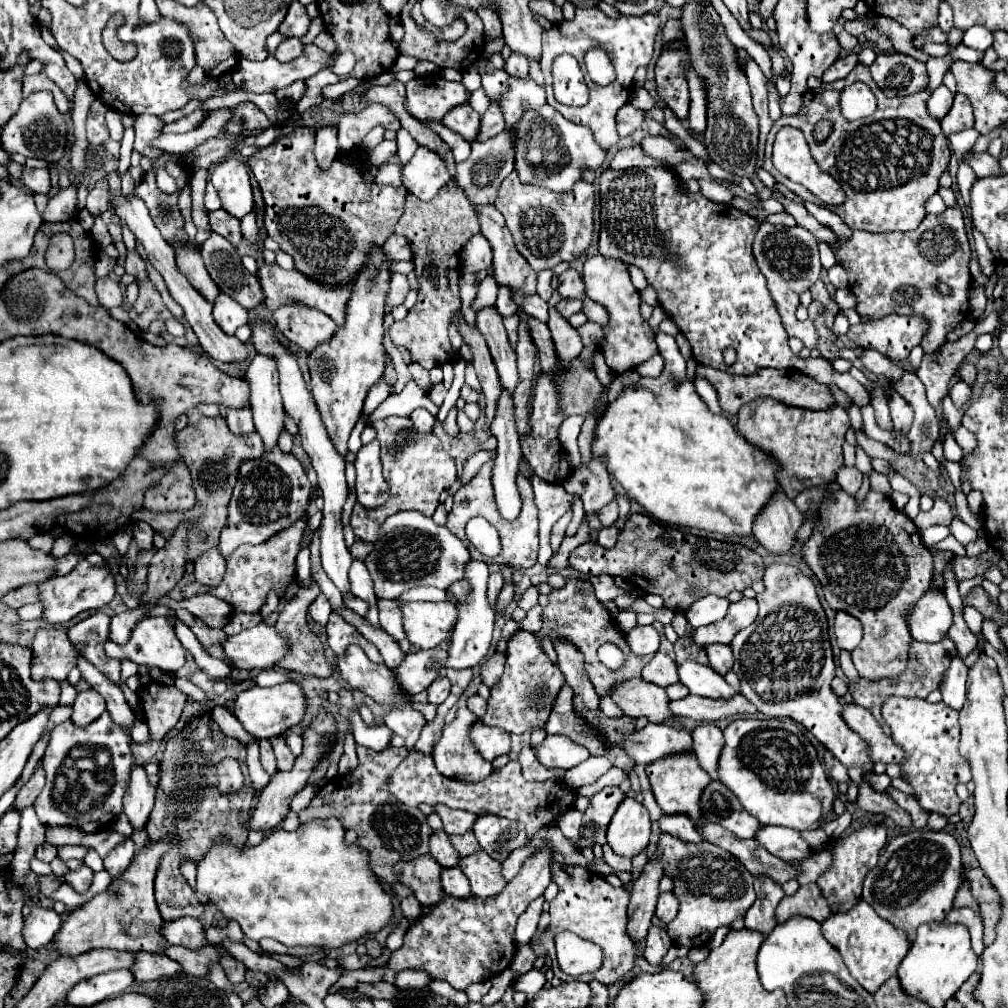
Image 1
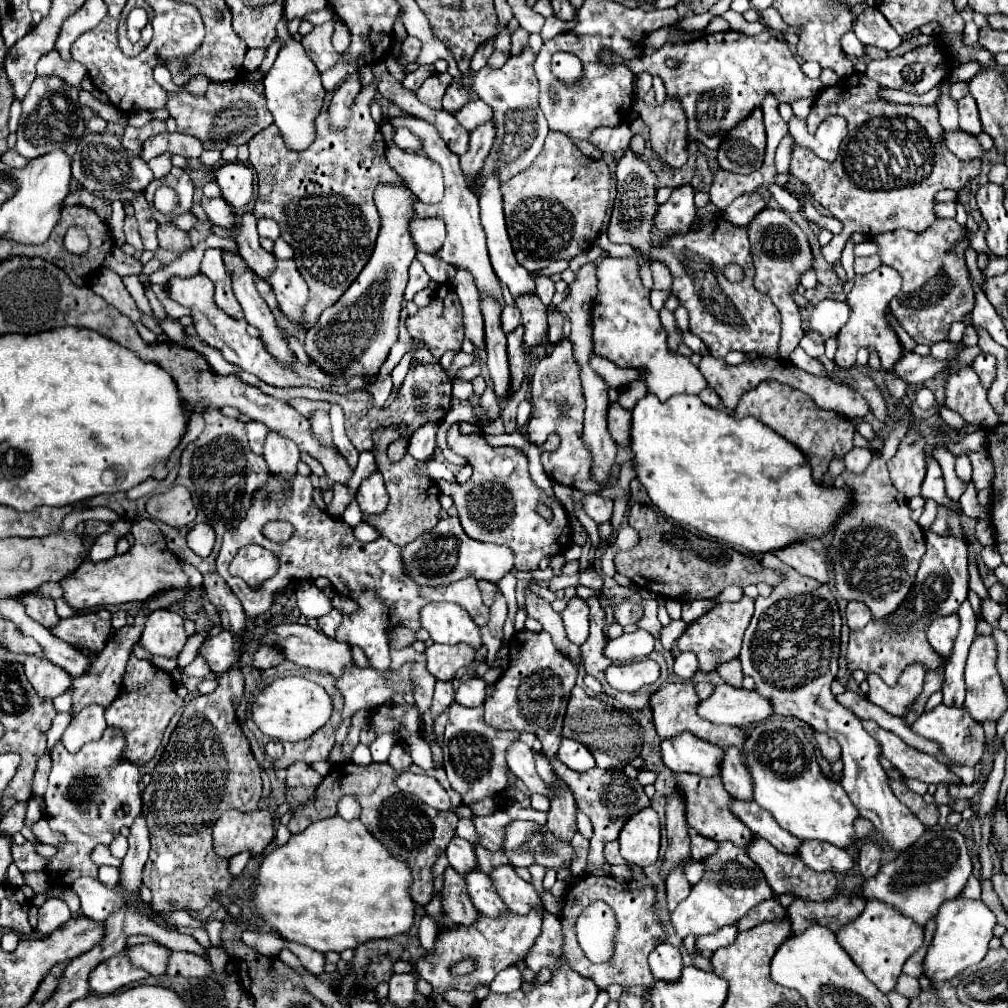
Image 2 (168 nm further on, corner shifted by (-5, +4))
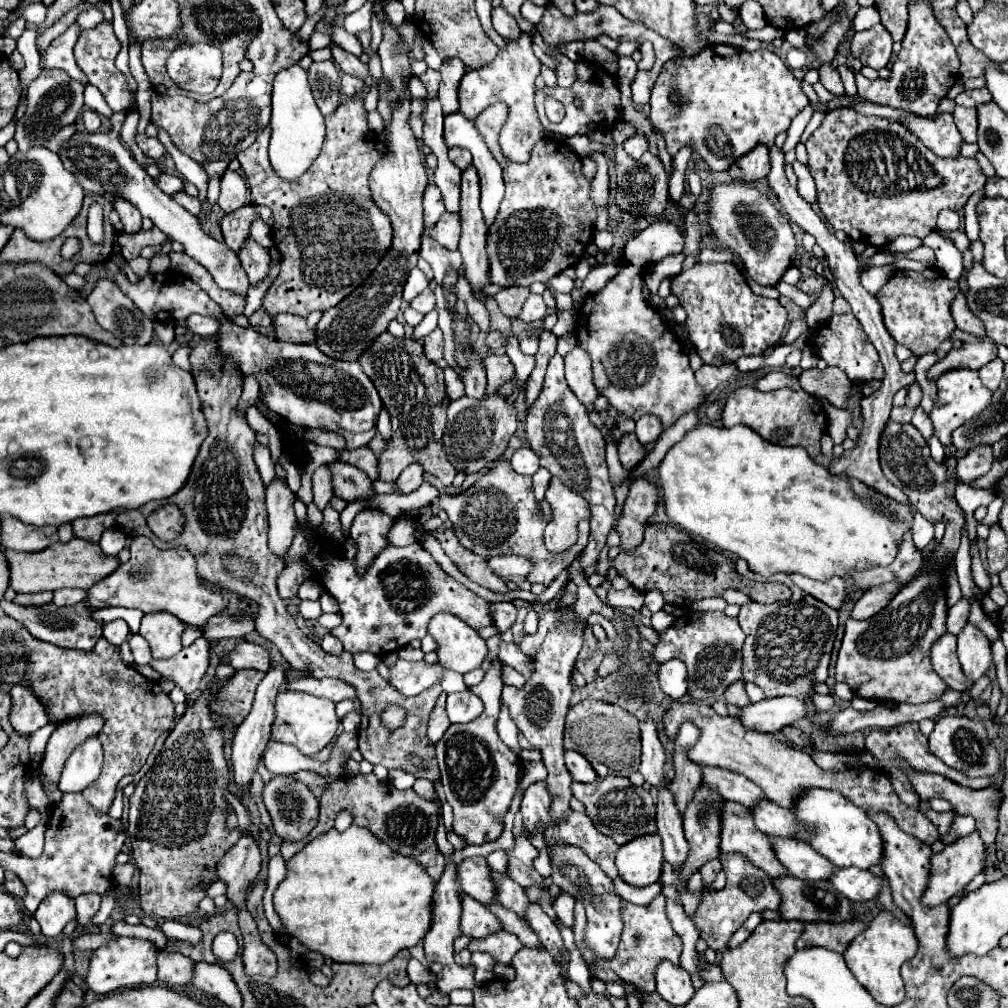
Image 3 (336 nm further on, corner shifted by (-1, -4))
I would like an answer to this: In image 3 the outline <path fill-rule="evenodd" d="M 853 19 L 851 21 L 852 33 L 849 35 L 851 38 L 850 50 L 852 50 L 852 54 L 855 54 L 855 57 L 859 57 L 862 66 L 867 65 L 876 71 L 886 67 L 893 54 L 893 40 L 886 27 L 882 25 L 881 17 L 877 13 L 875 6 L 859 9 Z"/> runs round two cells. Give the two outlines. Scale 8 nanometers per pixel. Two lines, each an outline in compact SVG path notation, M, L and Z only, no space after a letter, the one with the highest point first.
M875 6L859 9L856 16L851 21L852 32L865 31L870 27L881 23L881 17L877 13Z
M882 22L865 31L852 32L849 36L850 50L855 57L859 57L862 66L878 71L888 65L893 54L893 40Z

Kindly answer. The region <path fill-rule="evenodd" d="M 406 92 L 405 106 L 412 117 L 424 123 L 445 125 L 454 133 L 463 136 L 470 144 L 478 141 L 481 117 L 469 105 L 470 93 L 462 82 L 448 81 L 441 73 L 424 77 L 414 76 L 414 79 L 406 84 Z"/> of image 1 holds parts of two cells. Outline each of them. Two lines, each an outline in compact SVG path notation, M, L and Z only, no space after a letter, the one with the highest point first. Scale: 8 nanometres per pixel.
M441 73L414 76L406 84L406 110L421 122L442 124L450 109L468 103L470 93L462 82L448 81Z
M466 103L450 109L443 117L442 125L463 136L465 141L473 144L478 141L481 117Z

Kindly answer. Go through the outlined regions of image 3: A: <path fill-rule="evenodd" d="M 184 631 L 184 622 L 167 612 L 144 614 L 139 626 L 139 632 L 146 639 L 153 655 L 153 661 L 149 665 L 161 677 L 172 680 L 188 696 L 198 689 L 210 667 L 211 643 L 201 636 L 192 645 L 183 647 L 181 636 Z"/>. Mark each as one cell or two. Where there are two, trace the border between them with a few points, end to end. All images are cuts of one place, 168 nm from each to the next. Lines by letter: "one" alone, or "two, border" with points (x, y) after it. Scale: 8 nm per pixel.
A: two, border (183, 647), (173, 656), (153, 659)

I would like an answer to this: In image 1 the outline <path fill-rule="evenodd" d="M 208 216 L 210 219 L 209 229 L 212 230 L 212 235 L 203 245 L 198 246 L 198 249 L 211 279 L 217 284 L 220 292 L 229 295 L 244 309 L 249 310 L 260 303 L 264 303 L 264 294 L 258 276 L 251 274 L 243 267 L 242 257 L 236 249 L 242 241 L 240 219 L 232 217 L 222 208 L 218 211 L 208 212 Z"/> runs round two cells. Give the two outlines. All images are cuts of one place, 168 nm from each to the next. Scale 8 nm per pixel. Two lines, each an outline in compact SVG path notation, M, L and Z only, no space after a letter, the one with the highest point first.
M222 208L218 211L208 212L210 219L210 230L225 237L229 243L235 247L242 241L242 234L240 228L240 219L236 219L225 212Z
M212 232L211 237L198 246L207 272L220 292L226 293L244 309L264 303L262 285L241 263L236 247L225 237Z

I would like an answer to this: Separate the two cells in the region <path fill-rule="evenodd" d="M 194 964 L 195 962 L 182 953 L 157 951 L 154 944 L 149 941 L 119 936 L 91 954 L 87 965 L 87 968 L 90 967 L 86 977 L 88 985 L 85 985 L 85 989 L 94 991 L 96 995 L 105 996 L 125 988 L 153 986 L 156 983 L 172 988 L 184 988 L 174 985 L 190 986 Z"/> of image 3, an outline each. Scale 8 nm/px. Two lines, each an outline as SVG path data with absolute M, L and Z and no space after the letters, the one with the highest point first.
M117 937L107 946L102 946L91 954L87 965L90 969L86 977L86 983L88 983L85 985L86 991L94 991L96 995L105 996L125 988L155 985L157 982L156 954L157 949L149 941Z
M165 950L157 951L156 966L157 966L157 984L172 987L184 988L174 985L190 986L193 965L189 957L182 955L179 952L166 952Z

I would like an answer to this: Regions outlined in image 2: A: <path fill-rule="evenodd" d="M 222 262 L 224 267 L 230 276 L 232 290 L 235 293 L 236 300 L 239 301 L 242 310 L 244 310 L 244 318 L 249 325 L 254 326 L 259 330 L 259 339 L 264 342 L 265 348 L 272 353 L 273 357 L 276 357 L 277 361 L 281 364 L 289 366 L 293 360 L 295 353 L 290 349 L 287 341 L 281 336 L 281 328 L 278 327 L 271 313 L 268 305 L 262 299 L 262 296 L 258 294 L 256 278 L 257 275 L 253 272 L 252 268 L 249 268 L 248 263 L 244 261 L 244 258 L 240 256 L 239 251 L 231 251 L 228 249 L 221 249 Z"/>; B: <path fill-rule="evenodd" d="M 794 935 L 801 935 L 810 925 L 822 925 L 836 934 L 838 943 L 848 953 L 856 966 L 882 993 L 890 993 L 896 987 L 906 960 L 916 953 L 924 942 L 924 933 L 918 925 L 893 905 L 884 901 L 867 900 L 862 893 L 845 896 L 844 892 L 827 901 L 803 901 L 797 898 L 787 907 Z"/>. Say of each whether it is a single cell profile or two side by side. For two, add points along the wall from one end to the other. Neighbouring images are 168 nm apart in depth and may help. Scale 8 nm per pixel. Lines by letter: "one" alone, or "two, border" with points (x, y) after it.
A: one
B: two, border (867, 900), (859, 914), (835, 933)

